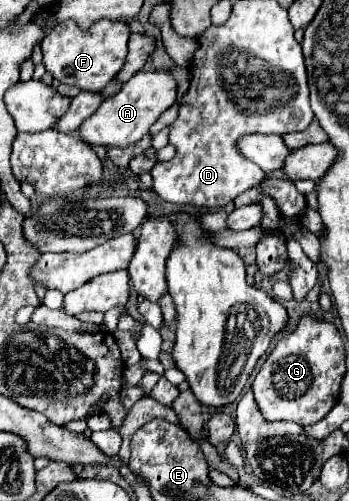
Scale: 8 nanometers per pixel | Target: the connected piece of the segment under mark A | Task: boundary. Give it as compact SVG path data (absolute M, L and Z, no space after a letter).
M137 72L121 90L105 100L77 130L79 138L97 146L131 146L141 140L149 126L177 102L177 82L167 72Z

